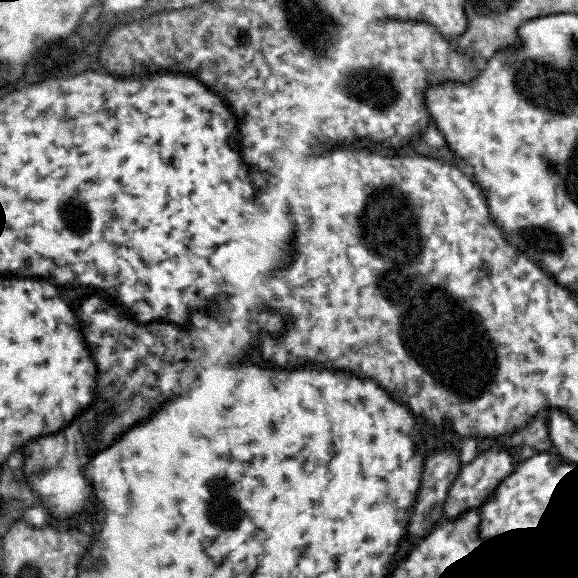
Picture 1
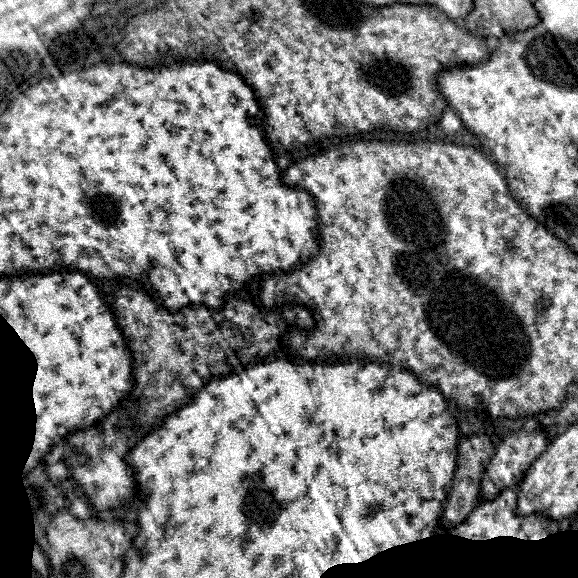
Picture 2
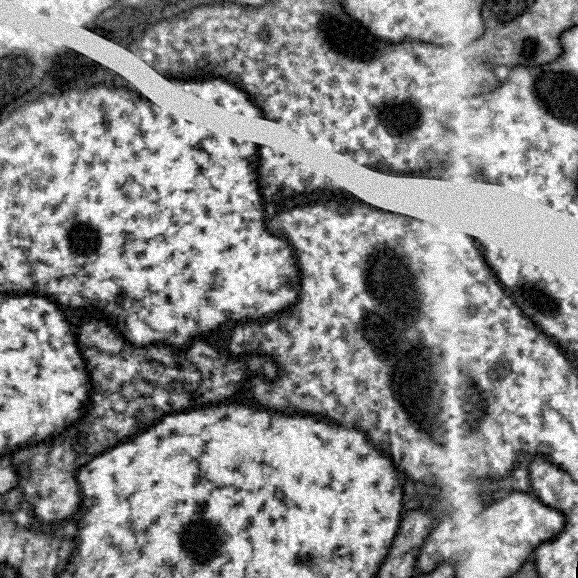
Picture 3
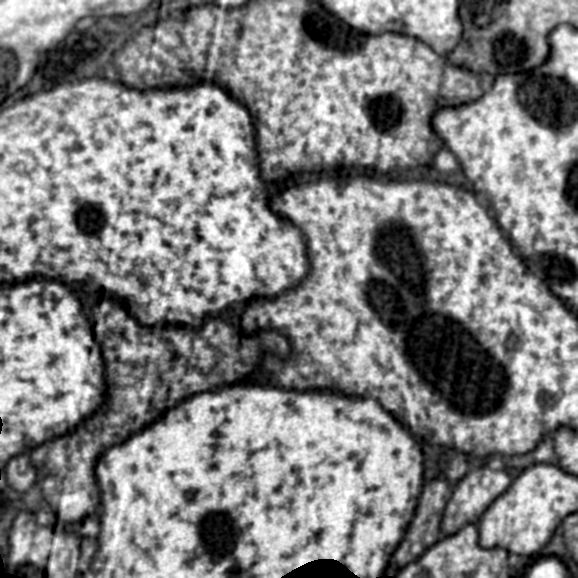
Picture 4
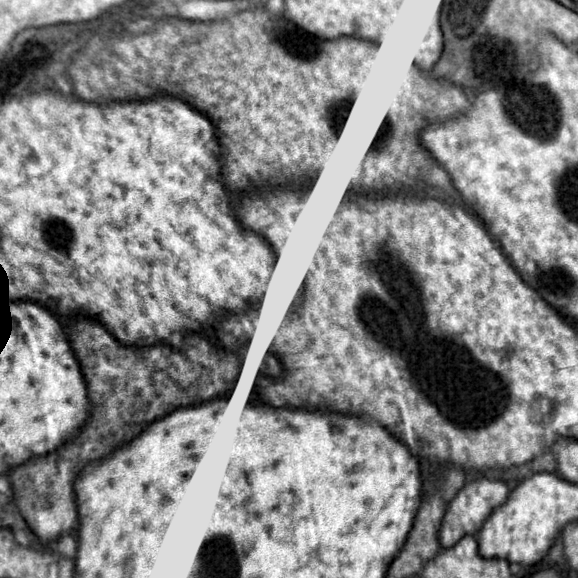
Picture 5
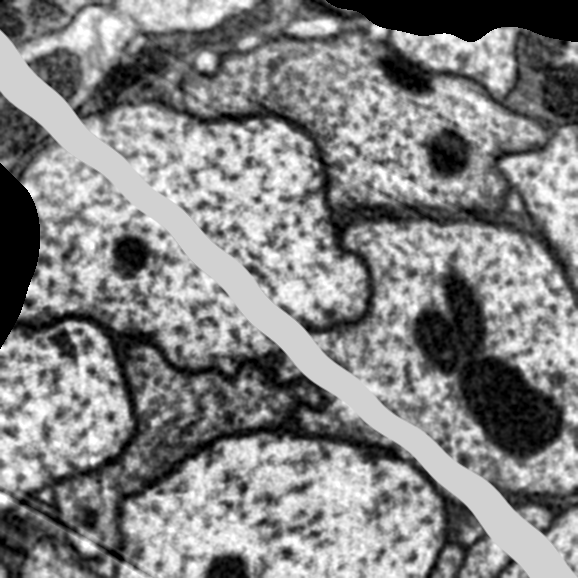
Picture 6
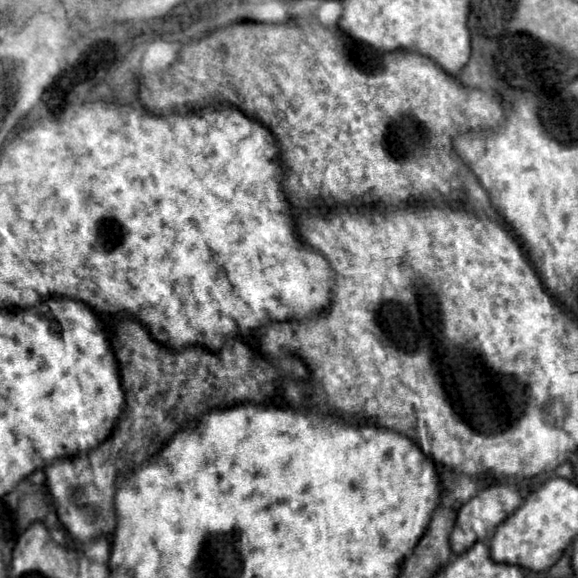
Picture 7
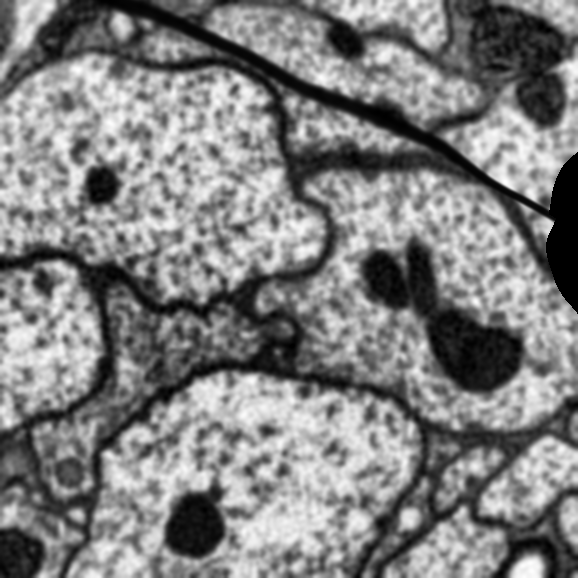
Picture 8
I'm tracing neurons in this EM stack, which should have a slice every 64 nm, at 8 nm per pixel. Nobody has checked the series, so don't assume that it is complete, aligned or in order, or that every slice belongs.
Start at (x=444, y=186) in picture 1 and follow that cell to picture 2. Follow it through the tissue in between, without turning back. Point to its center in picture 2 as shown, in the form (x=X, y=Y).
(x=425, y=261)

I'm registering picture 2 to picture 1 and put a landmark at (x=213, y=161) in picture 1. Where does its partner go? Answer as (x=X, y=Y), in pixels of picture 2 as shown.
(x=233, y=140)

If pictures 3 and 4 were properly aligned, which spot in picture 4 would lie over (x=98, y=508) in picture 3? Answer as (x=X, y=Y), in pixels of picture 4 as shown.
(x=117, y=501)

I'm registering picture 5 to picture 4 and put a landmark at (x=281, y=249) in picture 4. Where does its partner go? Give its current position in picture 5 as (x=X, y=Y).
(x=243, y=254)

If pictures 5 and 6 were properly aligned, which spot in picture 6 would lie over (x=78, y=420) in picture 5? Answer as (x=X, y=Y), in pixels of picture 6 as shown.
(x=120, y=437)

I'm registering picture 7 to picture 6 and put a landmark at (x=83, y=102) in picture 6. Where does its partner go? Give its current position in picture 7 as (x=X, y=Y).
(x=31, y=105)

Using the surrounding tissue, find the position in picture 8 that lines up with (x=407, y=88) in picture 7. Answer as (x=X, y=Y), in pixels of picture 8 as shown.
(x=384, y=70)

